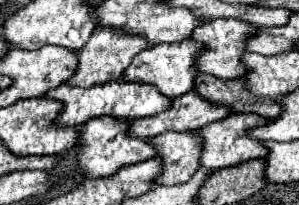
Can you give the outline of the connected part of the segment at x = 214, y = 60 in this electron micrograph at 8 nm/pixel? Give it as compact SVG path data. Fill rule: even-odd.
M217 18L211 22L201 24L193 32L193 40L201 42L205 46L203 54L197 58L197 70L207 72L215 78L241 78L245 74L245 64L241 62L241 54L245 54L245 42L257 32L253 24L245 24L243 20L231 20L231 18Z

